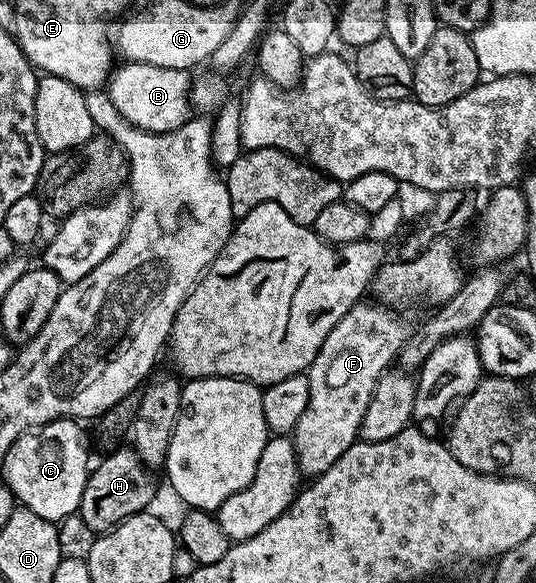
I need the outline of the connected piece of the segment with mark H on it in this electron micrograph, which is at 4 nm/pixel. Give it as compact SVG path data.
M133 448L118 449L91 468L86 479L84 495L80 499L77 516L91 529L91 534L101 535L115 529L124 519L143 512L154 497L154 481L151 470L134 454Z

